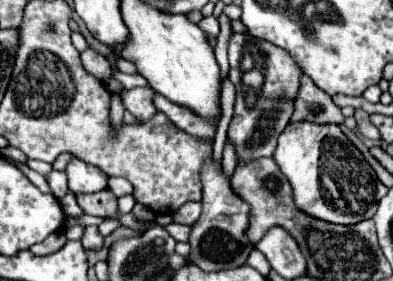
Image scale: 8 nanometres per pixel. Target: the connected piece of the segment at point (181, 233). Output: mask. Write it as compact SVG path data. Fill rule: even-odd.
M170 223L170 225L166 225L166 231L168 231L176 241L188 241L188 235L190 235L190 227L180 225L180 223Z

